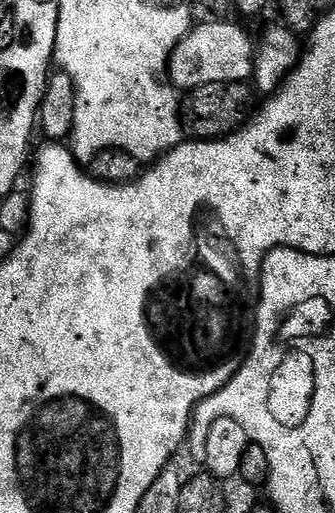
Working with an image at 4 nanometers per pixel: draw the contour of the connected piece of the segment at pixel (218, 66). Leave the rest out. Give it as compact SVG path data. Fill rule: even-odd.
M229 20L198 21L189 35L173 49L167 65L167 78L178 91L188 92L203 84L248 83L253 76L254 35Z

